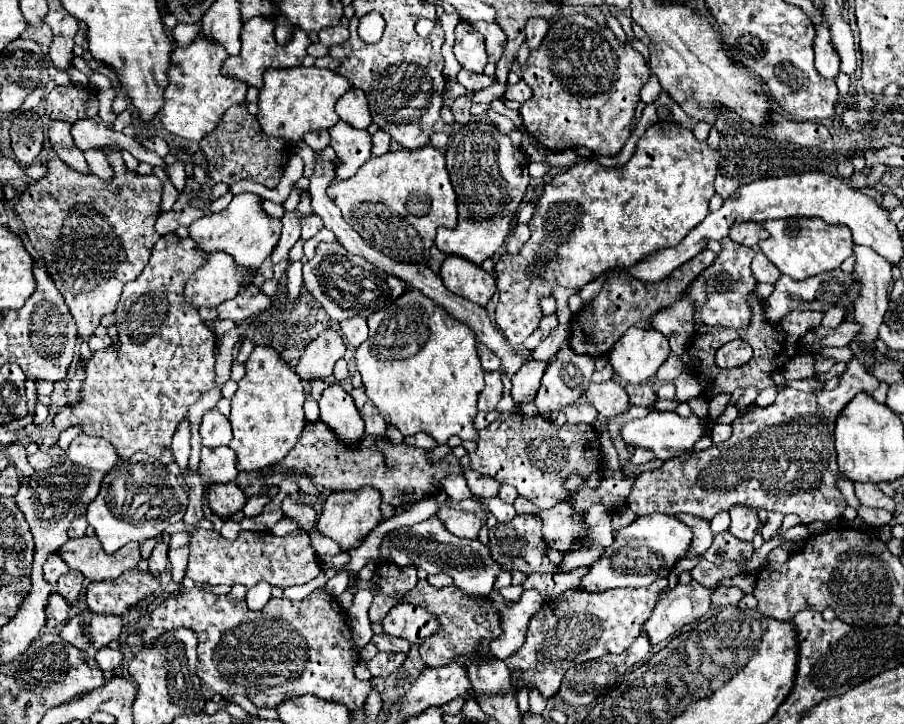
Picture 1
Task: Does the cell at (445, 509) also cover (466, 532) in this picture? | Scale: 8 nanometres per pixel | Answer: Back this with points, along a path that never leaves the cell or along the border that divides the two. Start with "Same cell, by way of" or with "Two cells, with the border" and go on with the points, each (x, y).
Same cell, by way of (454, 519)

